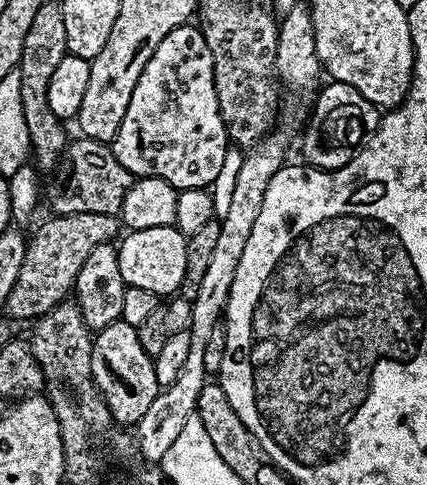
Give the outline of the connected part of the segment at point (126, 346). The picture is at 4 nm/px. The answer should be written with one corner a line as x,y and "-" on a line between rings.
116,320
101,332
93,336
91,350
91,374
101,396
107,402
111,414
122,426
135,426
143,414
150,409
151,402
163,386
158,382
153,365
154,357
139,346
137,328
126,320

